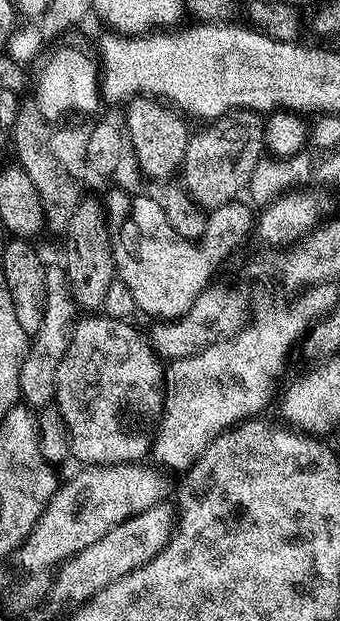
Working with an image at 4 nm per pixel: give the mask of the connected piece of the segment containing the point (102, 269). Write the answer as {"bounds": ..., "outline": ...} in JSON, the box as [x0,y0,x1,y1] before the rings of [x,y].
{"bounds":[64,197,115,308],"outline":[[[89,197],[82,198],[64,230],[64,237],[66,237],[64,268],[71,285],[72,295],[81,308],[101,308],[106,291],[112,282],[115,282],[111,236],[110,225],[108,227],[106,223],[106,213],[101,203],[96,199],[89,199]]]}

